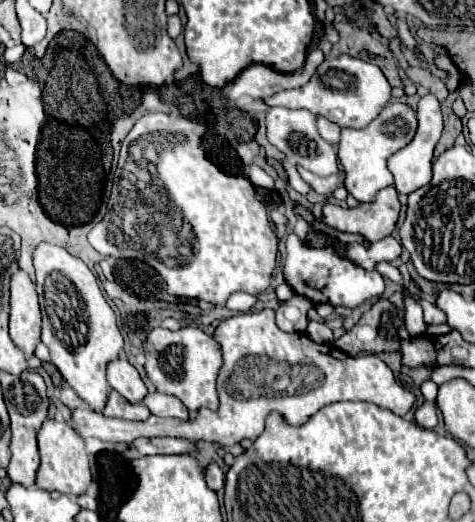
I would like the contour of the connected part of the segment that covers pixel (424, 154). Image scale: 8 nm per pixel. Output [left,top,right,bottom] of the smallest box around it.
[387,94,443,194]

